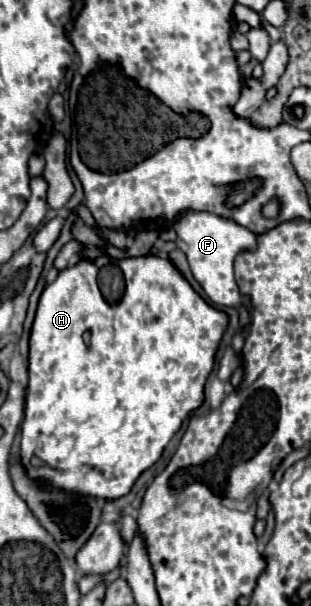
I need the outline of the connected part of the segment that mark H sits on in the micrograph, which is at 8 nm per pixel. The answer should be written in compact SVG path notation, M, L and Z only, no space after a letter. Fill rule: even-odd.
M147 254L147 256L139 256L139 258L123 258L117 264L121 264L121 272L107 255L95 260L85 258L85 260L79 260L77 264L61 270L57 274L57 278L45 286L45 290L39 298L39 306L37 306L37 314L35 314L31 338L29 338L29 384L27 384L27 396L25 396L25 422L21 426L21 462L25 462L25 466L29 466L29 474L33 474L33 478L45 478L45 482L49 480L51 486L61 486L61 490L77 490L77 494L93 494L93 496L105 498L105 500L125 496L131 490L131 486L135 484L135 480L139 478L139 474L145 472L151 464L155 464L159 460L159 456L163 454L163 448L169 444L169 440L181 428L183 420L189 418L189 414L203 404L203 386L205 386L207 376L213 370L215 352L217 352L223 332L229 324L229 316L225 312L213 308L211 304L207 304L193 290L193 286L185 280L181 270L171 260ZM85 332L89 332L89 336L91 336L89 344L83 340Z

